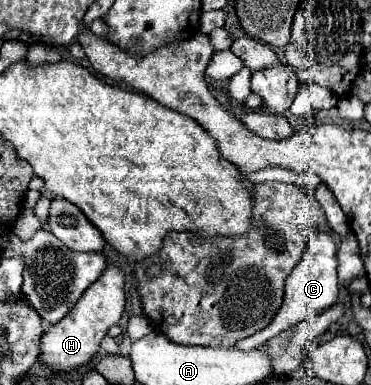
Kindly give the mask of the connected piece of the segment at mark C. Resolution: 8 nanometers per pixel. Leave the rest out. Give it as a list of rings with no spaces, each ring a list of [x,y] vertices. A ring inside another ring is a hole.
[[[321,230],[315,234],[313,240],[307,242],[303,256],[299,258],[297,266],[289,274],[289,278],[285,280],[285,300],[283,300],[283,306],[279,308],[279,314],[273,318],[273,322],[267,328],[259,330],[257,334],[253,334],[249,338],[239,340],[235,346],[241,350],[257,348],[259,344],[265,344],[269,338],[277,336],[279,332],[283,332],[303,320],[309,320],[311,316],[317,316],[321,310],[335,304],[337,292],[339,292],[337,284],[339,284],[339,280],[337,280],[337,238],[331,230],[329,232]]]

